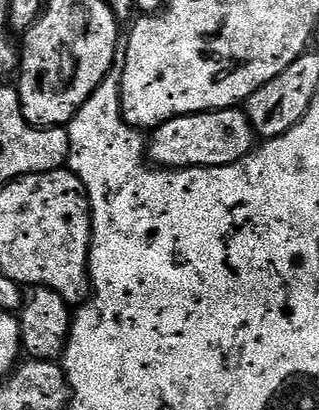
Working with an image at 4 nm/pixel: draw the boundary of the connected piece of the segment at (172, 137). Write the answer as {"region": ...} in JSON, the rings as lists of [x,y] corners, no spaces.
{"region":[[[225,107],[222,111],[201,111],[195,115],[178,115],[153,128],[148,139],[148,159],[151,164],[162,169],[183,167],[223,167],[240,161],[256,146],[256,136],[248,121],[245,110],[238,107]]]}

